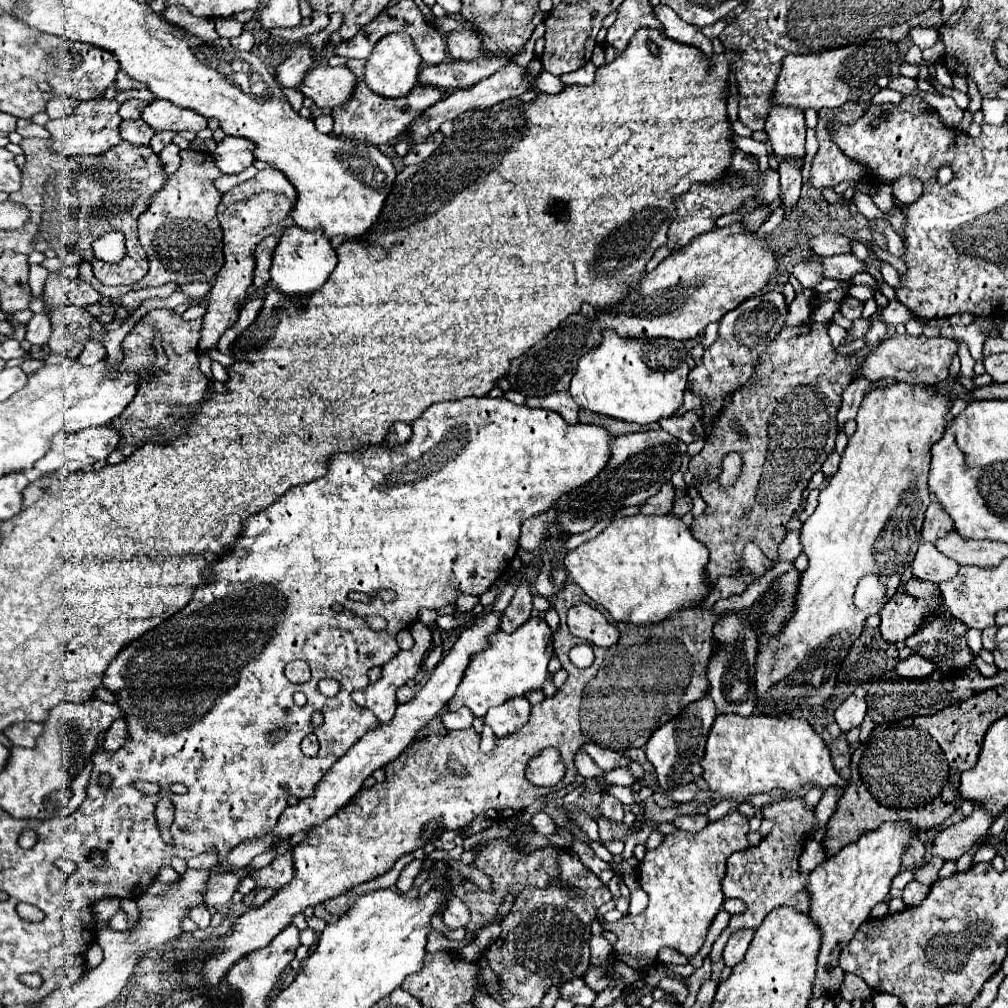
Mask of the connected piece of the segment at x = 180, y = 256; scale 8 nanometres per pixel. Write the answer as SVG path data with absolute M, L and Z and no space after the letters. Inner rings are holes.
M185 149L179 155L181 167L149 199L149 209L139 215L139 243L149 255L149 271L131 289L159 287L169 281L179 285L209 281L223 267L223 233L215 215L221 193L213 187L221 171L209 153Z

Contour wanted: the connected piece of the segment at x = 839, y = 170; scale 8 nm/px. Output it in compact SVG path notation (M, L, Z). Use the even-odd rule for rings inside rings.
M819 111L819 123L817 123L817 141L819 141L819 151L813 159L811 165L811 183L823 191L825 187L835 187L841 181L853 181L845 179L845 155L843 151L831 141L829 135L829 121L833 121L833 111Z

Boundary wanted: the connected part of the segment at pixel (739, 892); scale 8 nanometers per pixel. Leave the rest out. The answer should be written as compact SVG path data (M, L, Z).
M797 797L797 799L783 799L773 805L763 807L763 817L773 817L773 821L775 821L773 831L757 847L749 847L745 851L733 853L727 859L727 875L721 883L721 891L725 897L741 899L747 905L747 911L731 917L729 927L721 933L721 937L715 941L715 945L711 949L711 978L716 982L720 981L721 972L725 967L721 953L723 953L727 939L731 937L731 933L735 933L739 929L757 929L761 925L761 921L765 919L765 915L781 905L793 907L795 911L801 911L801 913L805 913L805 909L809 909L809 895L805 893L807 873L799 873L797 859L803 851L803 843L807 839L809 829L815 827L813 811L805 809L803 799Z

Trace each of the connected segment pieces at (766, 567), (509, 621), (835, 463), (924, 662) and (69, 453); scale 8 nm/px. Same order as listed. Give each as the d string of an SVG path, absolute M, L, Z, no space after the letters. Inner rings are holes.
M747 543L743 549L743 563L741 563L737 575L753 573L755 579L759 579L765 573L769 573L771 569L773 569L773 563L765 557L765 553L755 543Z
M523 577L511 603L507 605L507 609L501 615L501 631L509 633L513 629L517 629L519 625L523 625L529 617L531 617L531 609L533 609L533 593L531 593L531 581L529 577Z
M831 451L829 453L829 459L825 459L825 463L823 463L823 473L827 477L831 477L831 475L837 473L837 467L839 467L839 453L837 451Z
M909 655L907 659L901 659L895 669L897 669L897 675L901 675L901 677L925 679L927 675L931 675L937 669L937 665L931 659L925 659L923 655Z
M89 427L85 431L77 431L71 435L57 435L53 437L51 449L47 455L41 457L41 461L37 465L33 465L33 471L27 471L25 475L29 479L37 479L43 473L53 473L59 469L67 469L67 471L91 471L95 461L105 461L109 457L109 453L113 449L117 449L119 445L119 433L115 429L109 427Z

